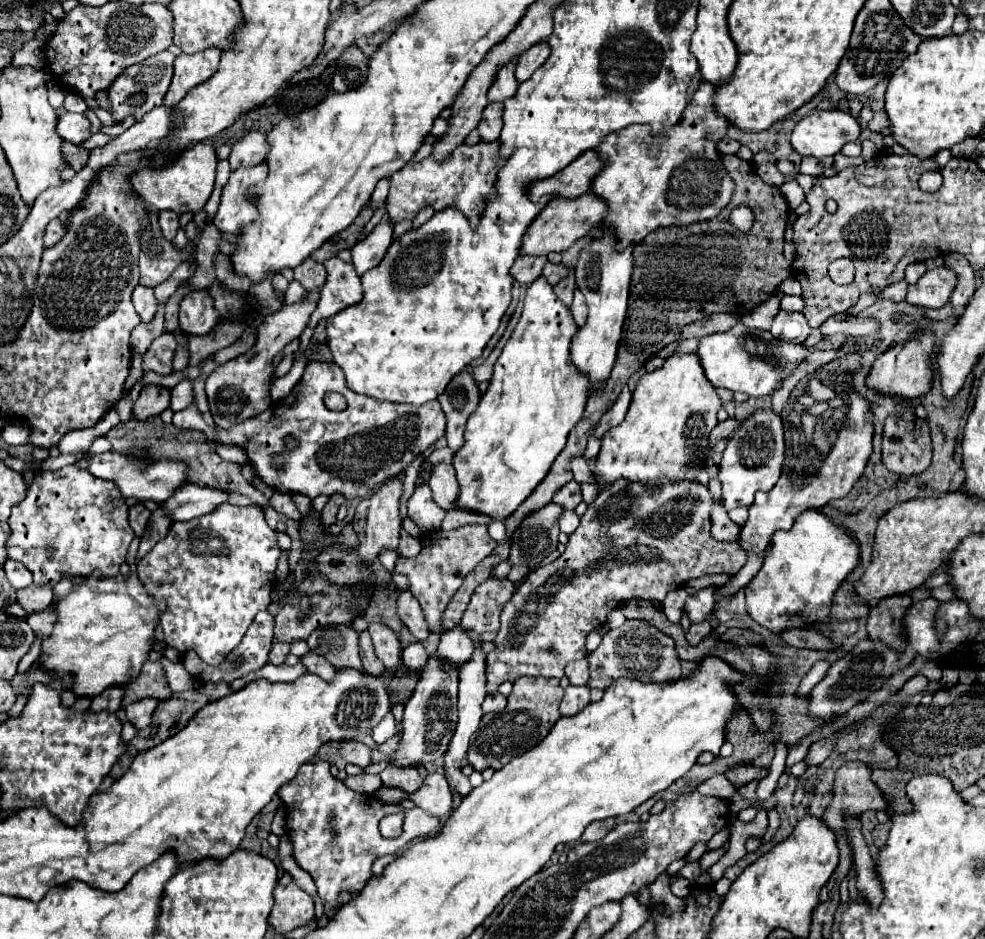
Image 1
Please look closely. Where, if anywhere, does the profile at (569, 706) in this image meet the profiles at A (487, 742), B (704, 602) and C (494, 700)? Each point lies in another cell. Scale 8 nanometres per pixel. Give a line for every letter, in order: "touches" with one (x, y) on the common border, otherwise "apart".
A: touches (560, 703)
B: apart
C: apart

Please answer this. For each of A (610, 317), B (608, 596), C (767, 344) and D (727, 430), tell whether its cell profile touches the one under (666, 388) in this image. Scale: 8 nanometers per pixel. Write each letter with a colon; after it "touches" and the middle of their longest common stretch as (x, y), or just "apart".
A: apart
B: touches (642, 484)
C: touches (703, 371)
D: touches (709, 434)

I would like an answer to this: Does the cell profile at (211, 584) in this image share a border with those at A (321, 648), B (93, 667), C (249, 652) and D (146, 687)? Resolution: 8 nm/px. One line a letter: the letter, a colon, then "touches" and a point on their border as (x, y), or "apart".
A: apart
B: touches (151, 595)
C: touches (234, 646)
D: apart

